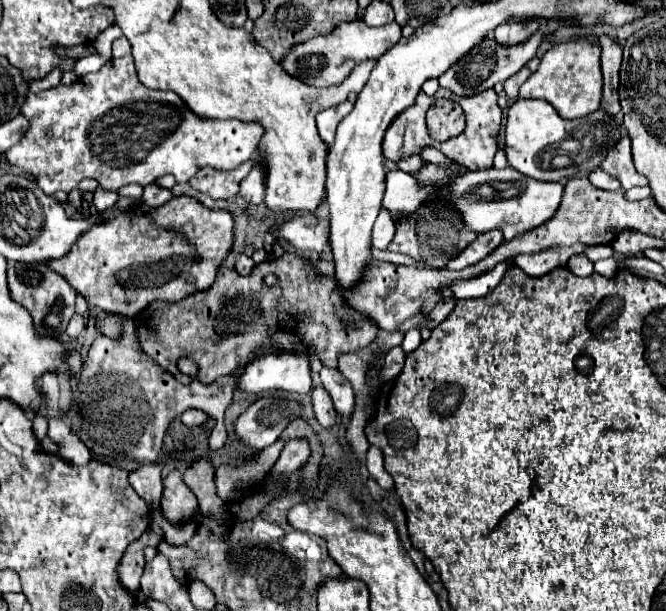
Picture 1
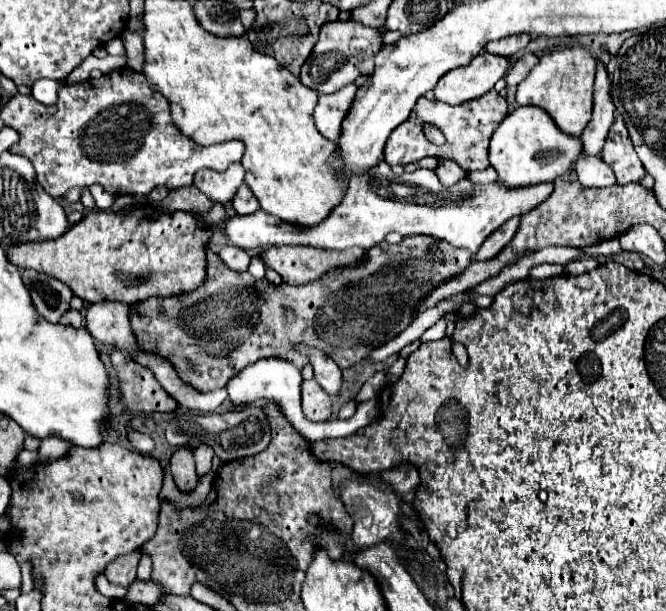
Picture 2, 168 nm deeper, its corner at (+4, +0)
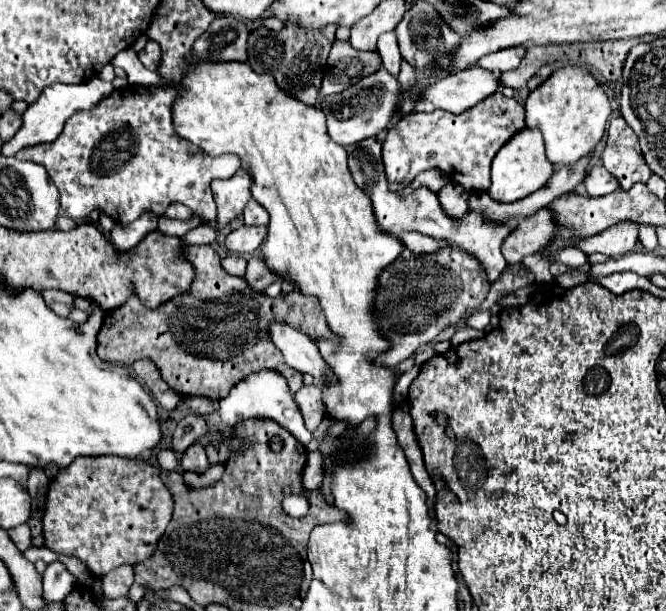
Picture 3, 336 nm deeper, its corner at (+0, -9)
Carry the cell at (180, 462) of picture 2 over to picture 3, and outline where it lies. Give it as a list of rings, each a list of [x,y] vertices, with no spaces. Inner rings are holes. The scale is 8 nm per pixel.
[[[193,443],[183,459],[181,459],[181,467],[185,471],[197,471],[197,473],[203,473],[207,467],[209,467],[209,461],[207,461],[207,455],[205,455],[205,447],[201,443]]]

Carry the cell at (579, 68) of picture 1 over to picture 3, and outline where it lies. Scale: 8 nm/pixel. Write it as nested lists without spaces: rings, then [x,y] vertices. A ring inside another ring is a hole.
[[[561,67],[541,87],[529,93],[527,127],[539,129],[545,137],[547,159],[553,165],[571,165],[593,151],[605,133],[611,105],[605,91],[585,67]]]

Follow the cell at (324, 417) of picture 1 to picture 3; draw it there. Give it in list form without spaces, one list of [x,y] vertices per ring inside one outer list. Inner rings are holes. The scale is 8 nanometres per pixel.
[[[303,385],[295,395],[295,403],[301,409],[301,415],[305,419],[305,425],[309,431],[315,431],[317,425],[323,421],[323,401],[321,401],[321,389],[317,385]]]

